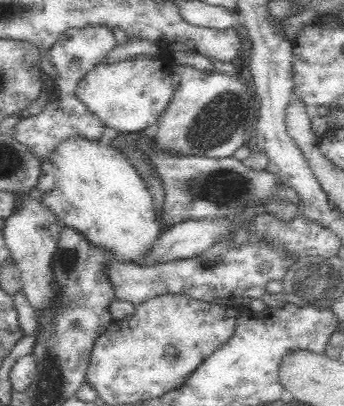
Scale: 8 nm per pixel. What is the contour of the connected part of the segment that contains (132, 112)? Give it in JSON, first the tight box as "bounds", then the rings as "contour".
{"bounds":[74,55,173,133],"contour":[[[135,55],[132,58],[110,64],[100,62],[92,70],[86,71],[86,74],[78,80],[74,94],[101,123],[110,128],[116,128],[123,133],[148,130],[157,124],[160,114],[164,112],[173,96],[170,68],[171,66],[164,64],[158,56],[149,55]]]}

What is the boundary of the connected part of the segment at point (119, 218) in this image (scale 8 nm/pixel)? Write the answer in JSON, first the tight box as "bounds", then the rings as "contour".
{"bounds":[35,132,162,261],"contour":[[[77,132],[62,138],[50,154],[46,154],[41,166],[41,179],[35,193],[40,202],[64,221],[64,225],[78,229],[92,244],[109,246],[116,252],[117,259],[127,261],[144,255],[146,246],[162,232],[158,222],[158,212],[152,207],[152,200],[144,181],[128,159],[111,144],[103,144],[100,139],[86,138]]]}

